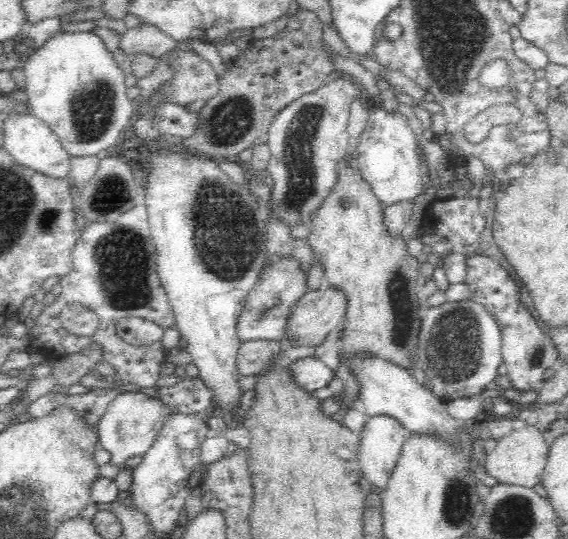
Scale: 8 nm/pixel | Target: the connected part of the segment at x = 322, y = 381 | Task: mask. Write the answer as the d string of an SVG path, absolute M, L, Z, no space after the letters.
M313 356L296 359L290 363L290 371L294 373L298 385L310 393L328 386L336 378L336 372L332 368Z

